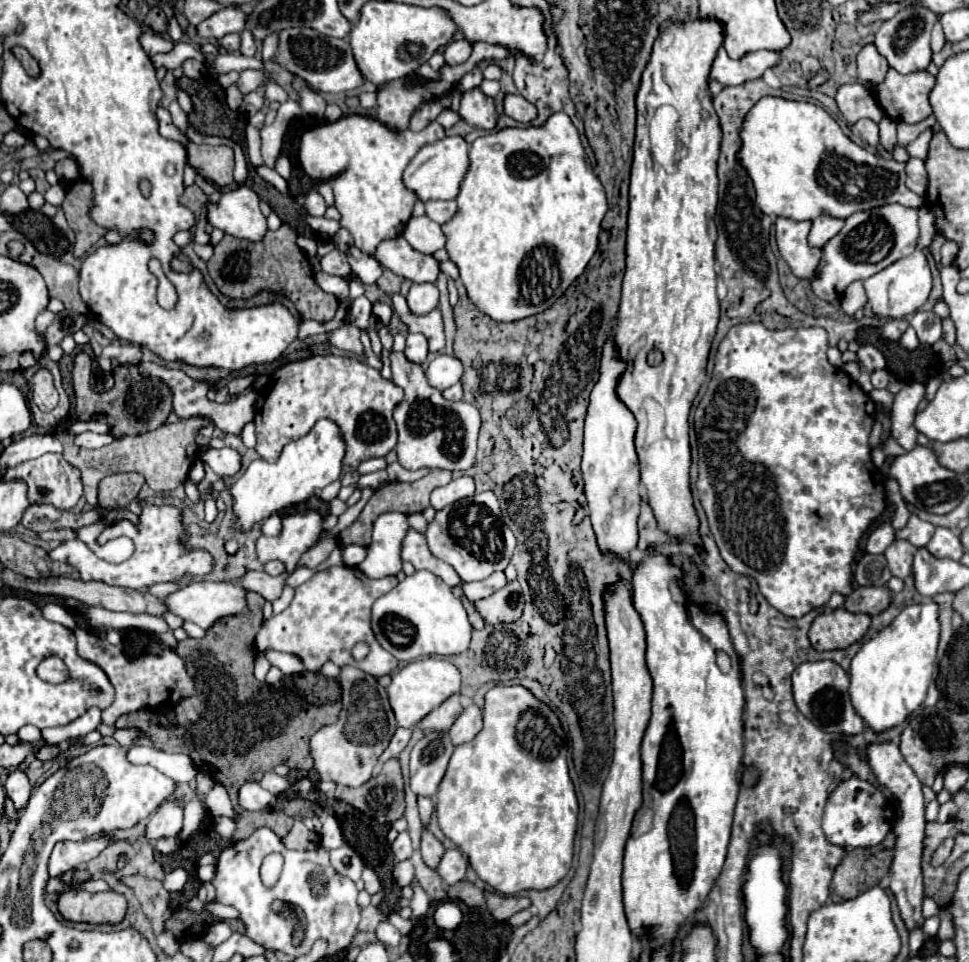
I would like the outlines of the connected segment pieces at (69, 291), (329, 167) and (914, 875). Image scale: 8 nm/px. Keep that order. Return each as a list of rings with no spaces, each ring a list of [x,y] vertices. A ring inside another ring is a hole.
[[[37,254],[31,264],[45,278],[51,298],[59,298],[65,304],[65,308],[71,310],[71,312],[77,312],[77,314],[87,312],[87,306],[81,300],[79,290],[77,290],[79,272],[73,266],[59,262],[59,260],[55,260],[53,256],[47,256],[47,254]]]
[[[351,114],[333,124],[323,124],[305,132],[299,160],[313,180],[327,182],[333,178],[331,184],[337,208],[343,216],[341,226],[353,234],[359,250],[373,254],[381,240],[397,238],[411,218],[417,194],[403,184],[403,170],[425,144],[433,144],[441,138],[445,138],[445,130],[437,122],[431,122],[419,132],[389,130],[387,126],[383,130],[383,122],[377,122],[375,118]],[[353,164],[357,164],[357,168],[341,174],[341,170],[349,170]]]
[[[893,742],[885,744],[873,744],[867,748],[867,758],[869,766],[877,778],[879,784],[887,786],[893,796],[899,800],[901,808],[901,818],[897,820],[893,832],[897,836],[895,844],[895,856],[893,856],[893,866],[891,866],[891,892],[897,900],[897,906],[901,910],[901,918],[905,920],[907,930],[913,930],[915,926],[923,926],[923,916],[921,916],[921,902],[923,902],[923,874],[921,874],[921,854],[923,854],[923,836],[925,836],[925,802],[923,802],[923,792],[921,792],[921,782],[913,774],[911,766],[905,762],[905,758],[899,752],[899,746]]]

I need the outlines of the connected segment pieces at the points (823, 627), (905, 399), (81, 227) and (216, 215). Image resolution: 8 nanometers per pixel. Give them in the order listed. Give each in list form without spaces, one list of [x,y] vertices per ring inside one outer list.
[[[837,608],[827,614],[819,614],[809,630],[811,646],[817,652],[843,650],[859,642],[871,624],[867,614],[851,614],[845,608]]]
[[[921,382],[905,384],[893,402],[891,434],[905,450],[913,450],[917,446],[917,430],[913,426],[913,420],[917,406],[923,400],[923,394],[925,394],[925,384]]]
[[[81,178],[69,188],[67,198],[61,204],[65,218],[77,236],[77,240],[75,240],[77,258],[83,256],[107,232],[107,228],[101,228],[91,220],[91,216],[89,216],[91,206],[93,206],[93,186]]]
[[[247,186],[221,194],[219,202],[209,202],[207,222],[225,234],[253,242],[261,240],[267,232],[265,216],[259,210],[259,196]]]

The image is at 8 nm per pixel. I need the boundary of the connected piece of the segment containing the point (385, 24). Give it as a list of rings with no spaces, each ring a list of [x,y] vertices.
[[[367,2],[361,8],[361,18],[353,26],[349,40],[361,74],[365,80],[379,86],[407,78],[411,72],[419,70],[421,64],[453,40],[457,30],[457,24],[443,8],[421,8],[399,2]]]

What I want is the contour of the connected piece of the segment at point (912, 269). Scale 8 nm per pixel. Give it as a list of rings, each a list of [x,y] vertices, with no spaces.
[[[919,248],[913,254],[901,258],[901,262],[895,262],[893,266],[887,266],[885,270],[865,280],[865,290],[867,290],[871,310],[877,316],[885,316],[885,318],[905,318],[913,314],[917,308],[921,308],[927,302],[931,288],[933,288],[931,270],[923,250]]]

